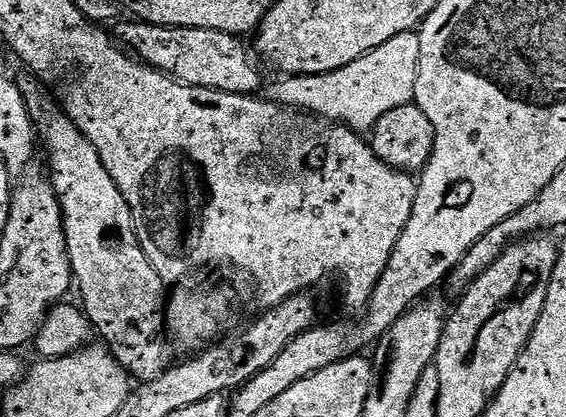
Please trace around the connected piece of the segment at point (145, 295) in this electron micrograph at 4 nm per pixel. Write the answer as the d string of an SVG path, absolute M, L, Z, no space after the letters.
M31 75L19 78L18 84L35 136L48 152L48 165L52 168L50 180L64 216L66 247L74 289L80 292L79 304L95 336L125 373L140 383L161 377L169 368L170 360L167 347L160 341L152 341L156 337L152 320L156 317L156 308L162 305L162 282L138 243L130 207L106 167L102 167L98 151L94 151L90 139L68 118L61 102L57 98L55 101L44 90L47 88Z

